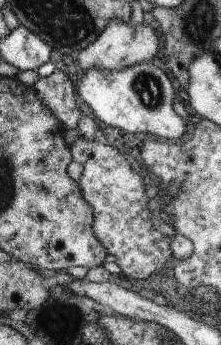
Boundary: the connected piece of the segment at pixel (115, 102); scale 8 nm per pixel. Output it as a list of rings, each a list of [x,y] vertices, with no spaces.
[[[156,61],[136,64],[120,71],[94,68],[80,75],[77,91],[100,121],[128,133],[147,133],[160,140],[187,139],[186,121],[174,110],[174,100],[179,99],[175,80],[167,76],[162,64]]]

